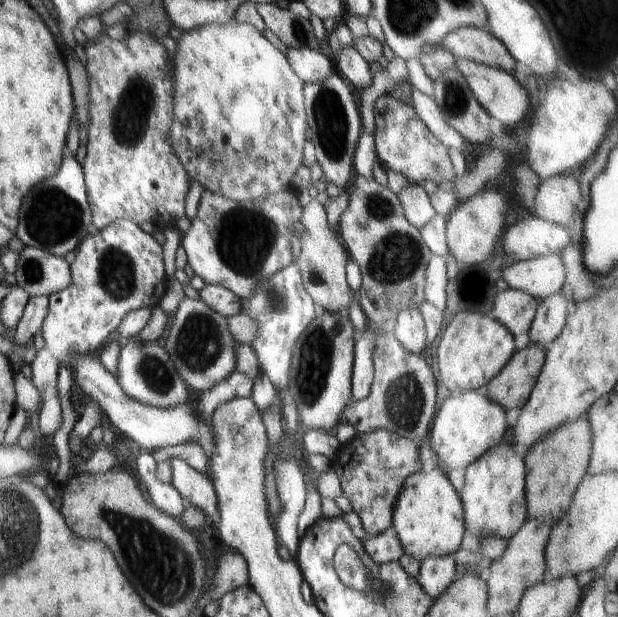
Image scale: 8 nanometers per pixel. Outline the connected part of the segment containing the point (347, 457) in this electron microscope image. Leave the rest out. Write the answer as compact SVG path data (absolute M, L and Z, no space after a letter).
M377 430L356 435L350 442L337 447L339 462L335 474L339 476L343 494L351 502L351 508L359 516L366 534L373 536L390 532L394 508L406 478L421 469L419 448L411 439L393 432Z

